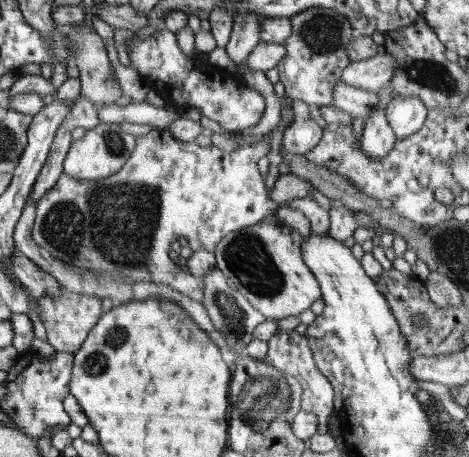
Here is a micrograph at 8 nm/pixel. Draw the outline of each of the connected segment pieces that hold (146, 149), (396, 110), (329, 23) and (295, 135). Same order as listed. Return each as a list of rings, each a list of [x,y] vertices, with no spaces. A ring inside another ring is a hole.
[[[167,129],[152,130],[149,134],[142,134],[142,136],[135,137],[135,147],[131,152],[130,158],[124,163],[124,166],[115,175],[109,176],[101,180],[92,181],[78,181],[77,178],[72,178],[67,174],[62,173],[54,187],[50,188],[44,197],[40,199],[35,208],[35,221],[33,222],[33,239],[36,244],[45,248],[53,259],[58,259],[64,264],[72,264],[83,269],[92,269],[99,273],[110,273],[112,275],[122,275],[128,277],[129,280],[134,282],[144,281],[145,283],[155,282],[167,284],[180,291],[180,294],[186,295],[192,300],[200,303],[204,298],[204,279],[201,276],[194,276],[193,274],[186,273],[178,264],[176,265],[168,256],[170,252],[170,244],[175,240],[179,240],[182,236],[188,239],[189,246],[193,251],[198,249],[208,249],[215,252],[218,241],[222,240],[223,236],[230,234],[230,232],[238,231],[242,228],[248,228],[250,225],[258,224],[267,214],[276,213],[277,209],[282,206],[289,206],[286,203],[274,203],[270,198],[269,193],[266,191],[265,180],[262,174],[258,171],[258,160],[267,156],[270,150],[268,138],[265,136],[255,143],[240,146],[233,152],[226,152],[216,147],[215,145],[202,147],[196,145],[194,141],[181,141],[167,131]]]
[[[396,97],[386,105],[386,119],[396,139],[408,138],[422,129],[428,109],[418,97]]]
[[[312,7],[289,17],[290,36],[284,41],[286,56],[278,62],[280,81],[286,95],[292,100],[302,100],[306,105],[332,105],[332,93],[344,68],[351,62],[346,56],[346,47],[355,34],[346,16],[334,9]]]
[[[314,120],[294,121],[291,126],[284,130],[284,138],[282,144],[284,150],[290,154],[304,155],[323,136],[323,129]]]

